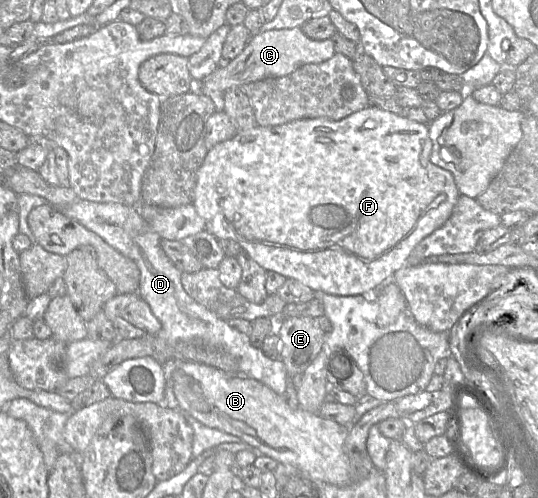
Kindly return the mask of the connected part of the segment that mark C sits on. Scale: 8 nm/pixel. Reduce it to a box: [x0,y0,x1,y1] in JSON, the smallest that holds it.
[195,27,334,95]

